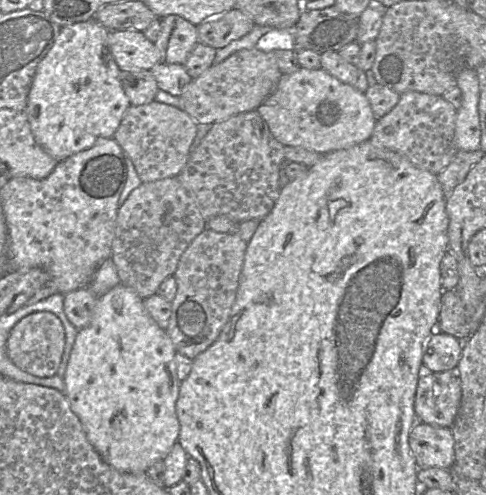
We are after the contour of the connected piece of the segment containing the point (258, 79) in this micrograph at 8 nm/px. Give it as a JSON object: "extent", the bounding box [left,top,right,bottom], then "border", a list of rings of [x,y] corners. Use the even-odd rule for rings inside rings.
{"extent":[180,47,282,125],"border":[[[256,47],[243,49],[219,64],[213,64],[192,79],[180,98],[180,109],[198,125],[213,125],[235,115],[255,110],[276,88],[282,72],[274,54]]]}

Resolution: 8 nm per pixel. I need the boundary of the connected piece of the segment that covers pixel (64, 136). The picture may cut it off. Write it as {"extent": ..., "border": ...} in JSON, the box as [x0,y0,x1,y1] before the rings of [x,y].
{"extent":[27,18,130,162],"border":[[[94,18],[62,27],[51,49],[36,67],[36,72],[27,98],[27,118],[37,144],[41,146],[57,162],[63,161],[82,150],[90,148],[100,140],[112,138],[120,125],[122,117],[130,107],[129,99],[126,96],[119,79],[121,70],[113,59],[108,47],[109,32],[110,31],[107,28],[98,23]]]}

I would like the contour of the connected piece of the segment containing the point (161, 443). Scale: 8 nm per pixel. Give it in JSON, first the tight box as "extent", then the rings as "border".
{"extent":[63,283,181,473],"border":[[[120,283],[105,294],[97,297],[92,320],[87,327],[78,330],[75,343],[71,350],[66,372],[63,377],[65,385],[64,394],[67,397],[72,412],[77,415],[83,425],[88,441],[100,457],[113,468],[122,472],[143,473],[155,461],[163,460],[178,441],[180,424],[176,413],[176,401],[179,395],[181,381],[179,381],[176,373],[175,355],[176,349],[166,330],[160,328],[150,316],[145,308],[144,299],[134,289]]]}

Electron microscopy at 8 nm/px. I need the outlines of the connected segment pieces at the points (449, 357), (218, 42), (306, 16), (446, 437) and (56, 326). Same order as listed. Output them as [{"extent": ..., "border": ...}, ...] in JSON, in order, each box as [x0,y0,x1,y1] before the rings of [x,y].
[{"extent":[423,331,462,373],"border":[[[434,331],[423,348],[423,371],[437,373],[454,371],[460,360],[462,347],[462,341],[456,337]]]},{"extent":[198,8,254,49],"border":[[[233,8],[198,25],[198,43],[221,49],[248,34],[254,26],[248,15]]]},{"extent":[294,5,358,54],"border":[[[335,5],[307,10],[300,14],[294,27],[296,49],[309,49],[319,54],[338,52],[354,42],[358,33],[358,17],[339,11]]]},{"extent":[408,420,455,470],"border":[[[417,420],[410,430],[408,441],[418,468],[449,470],[453,466],[455,451],[450,427],[438,427]]]},{"extent":[6,312,65,378],"border":[[[36,312],[22,318],[10,331],[6,350],[10,360],[21,370],[39,378],[56,375],[65,348],[65,330],[51,312]]]}]

